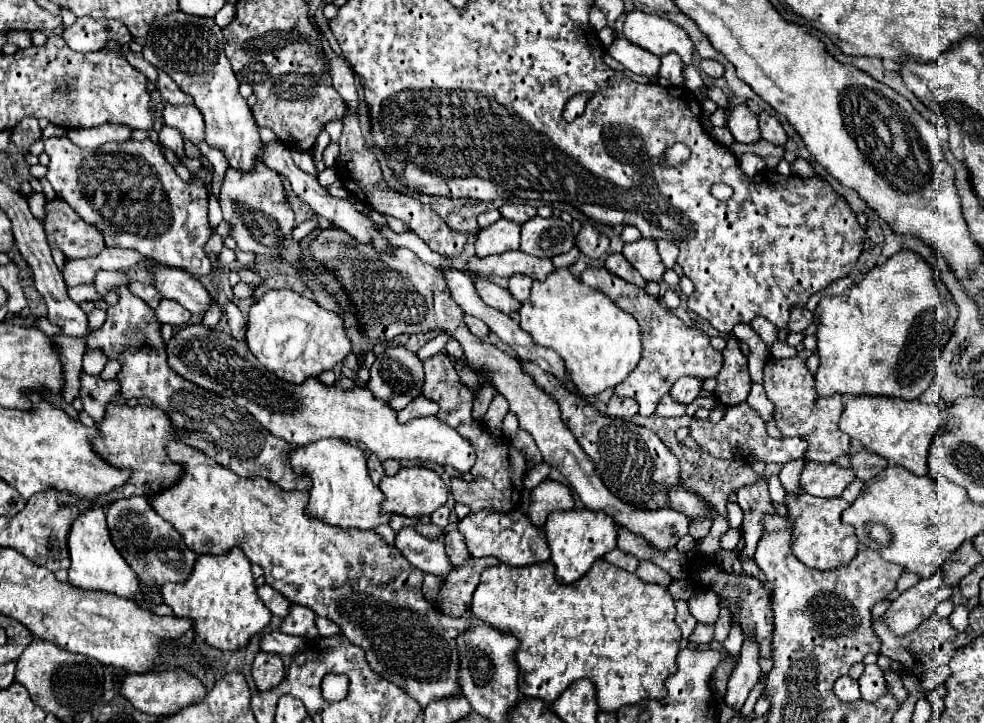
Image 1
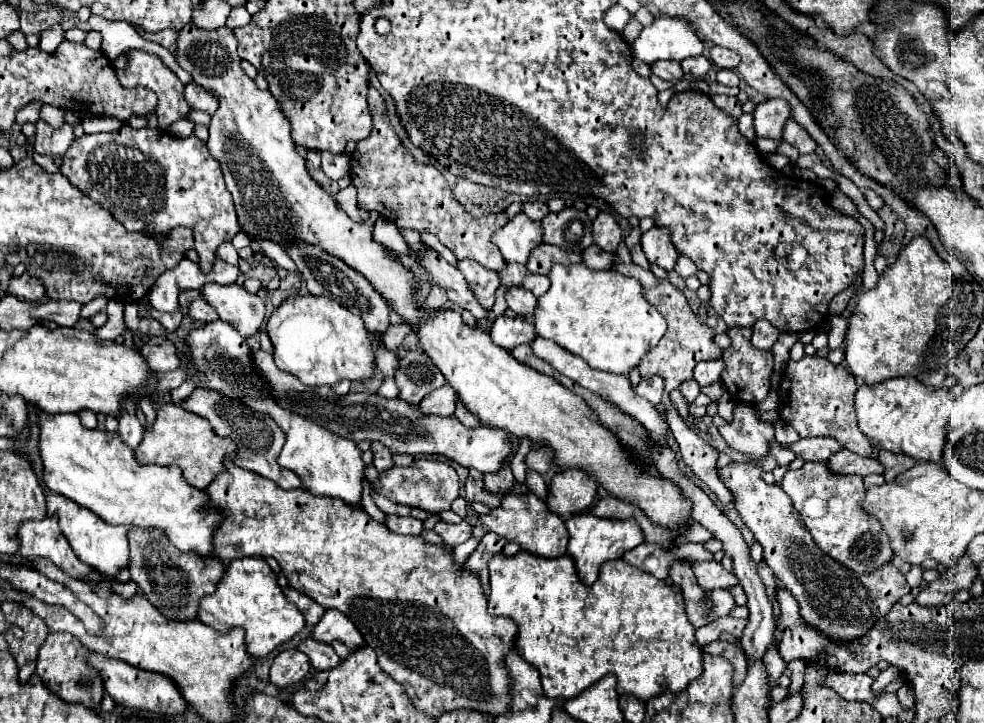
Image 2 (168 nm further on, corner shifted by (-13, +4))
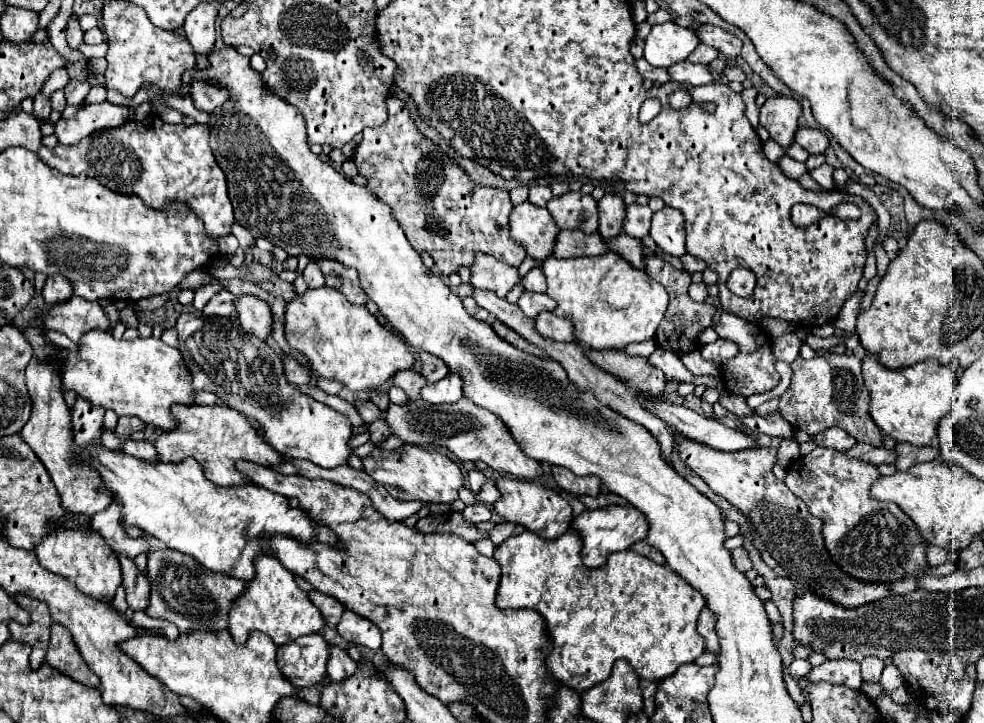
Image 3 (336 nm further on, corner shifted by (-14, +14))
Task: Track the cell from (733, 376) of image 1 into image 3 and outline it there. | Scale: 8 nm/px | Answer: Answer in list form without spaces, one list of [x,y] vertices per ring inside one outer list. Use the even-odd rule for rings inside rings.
[[[723,312],[719,316],[719,322],[715,324],[715,332],[719,334],[719,338],[731,340],[739,346],[739,354],[735,358],[731,358],[729,362],[721,364],[721,374],[723,374],[723,380],[725,380],[729,394],[739,394],[739,396],[747,398],[751,394],[769,392],[771,388],[777,386],[779,374],[775,370],[777,360],[771,350],[771,336],[767,332],[763,332],[757,322],[747,322],[743,318],[737,318],[733,314]]]

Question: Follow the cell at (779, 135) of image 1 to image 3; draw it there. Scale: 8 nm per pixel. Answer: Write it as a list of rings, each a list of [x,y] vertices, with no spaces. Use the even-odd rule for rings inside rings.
[[[801,126],[795,132],[795,142],[801,144],[809,154],[823,154],[825,148],[829,146],[827,136],[817,130],[817,128],[809,128],[809,126]]]

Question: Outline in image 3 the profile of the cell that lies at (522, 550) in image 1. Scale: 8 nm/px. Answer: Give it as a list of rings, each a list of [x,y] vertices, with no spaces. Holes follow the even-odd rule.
[[[499,478],[497,488],[501,492],[501,500],[493,504],[493,510],[505,520],[513,524],[521,524],[527,530],[535,532],[537,536],[545,540],[555,540],[563,536],[569,530],[569,524],[573,520],[571,506],[565,498],[561,498],[557,492],[543,484],[535,484],[529,480],[509,480],[509,478]]]

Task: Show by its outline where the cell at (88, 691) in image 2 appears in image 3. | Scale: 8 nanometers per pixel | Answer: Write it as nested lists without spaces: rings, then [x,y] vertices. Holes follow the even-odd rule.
[[[61,624],[51,626],[51,640],[49,640],[49,650],[47,650],[45,660],[49,666],[59,670],[61,674],[65,674],[85,686],[97,688],[101,684],[99,678],[83,662],[77,646],[73,644],[69,630]]]

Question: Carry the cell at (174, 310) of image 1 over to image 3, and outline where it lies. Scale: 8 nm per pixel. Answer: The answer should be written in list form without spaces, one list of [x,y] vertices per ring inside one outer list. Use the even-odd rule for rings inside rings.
[[[221,290],[217,292],[203,308],[205,316],[235,316],[235,306],[233,306],[235,296]]]

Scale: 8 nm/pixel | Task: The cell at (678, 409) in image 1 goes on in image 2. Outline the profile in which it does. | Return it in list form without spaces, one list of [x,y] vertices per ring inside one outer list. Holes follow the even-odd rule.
[[[688,380],[688,382],[684,382],[684,384],[680,386],[680,392],[682,392],[684,398],[692,404],[694,398],[700,394],[700,386],[696,384],[696,380]]]

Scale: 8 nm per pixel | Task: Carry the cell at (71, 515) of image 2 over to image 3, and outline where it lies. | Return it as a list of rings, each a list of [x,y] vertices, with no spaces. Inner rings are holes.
[[[33,356],[27,366],[27,388],[29,388],[31,400],[33,400],[33,412],[31,412],[29,422],[19,432],[19,436],[47,468],[53,484],[61,496],[63,510],[67,514],[85,514],[85,516],[93,516],[93,514],[105,510],[113,500],[107,492],[99,490],[97,474],[93,474],[91,470],[87,470],[81,464],[71,464],[71,460],[73,460],[71,412],[63,400],[61,382],[59,382],[59,366],[55,362],[43,364]]]

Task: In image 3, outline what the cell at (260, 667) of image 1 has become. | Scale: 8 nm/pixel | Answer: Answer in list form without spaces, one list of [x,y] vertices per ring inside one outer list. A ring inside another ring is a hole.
[[[321,634],[303,636],[303,638],[297,638],[295,642],[301,648],[301,658],[295,664],[285,664],[283,660],[277,660],[279,670],[297,688],[319,684],[327,674],[325,664],[329,656],[329,644]]]

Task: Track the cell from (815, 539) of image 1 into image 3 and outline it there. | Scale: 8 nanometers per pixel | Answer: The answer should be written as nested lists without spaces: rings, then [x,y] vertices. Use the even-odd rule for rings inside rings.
[[[815,448],[811,454],[801,456],[795,460],[789,470],[785,484],[793,490],[797,498],[801,498],[809,510],[811,516],[823,520],[823,538],[829,554],[833,560],[851,576],[867,580],[867,582],[897,582],[905,574],[919,572],[927,560],[925,560],[925,542],[919,536],[917,544],[917,530],[915,524],[901,512],[899,506],[893,502],[879,502],[869,496],[871,484],[879,478],[879,472],[873,464],[859,462],[847,458],[843,452],[837,452],[833,448]]]

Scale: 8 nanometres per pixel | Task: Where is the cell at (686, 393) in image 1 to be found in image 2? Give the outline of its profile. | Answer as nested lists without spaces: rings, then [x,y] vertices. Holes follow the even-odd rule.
[[[710,360],[710,362],[696,364],[696,368],[694,368],[694,380],[700,386],[708,386],[708,384],[720,380],[722,370],[724,370],[724,362],[722,360]]]

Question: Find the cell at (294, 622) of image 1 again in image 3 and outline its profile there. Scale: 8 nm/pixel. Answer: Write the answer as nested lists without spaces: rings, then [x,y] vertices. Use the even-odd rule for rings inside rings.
[[[351,610],[343,612],[343,618],[339,620],[339,626],[335,630],[347,642],[355,642],[355,644],[365,646],[369,650],[377,650],[381,646],[379,628],[373,622],[369,622],[367,618],[353,614]]]

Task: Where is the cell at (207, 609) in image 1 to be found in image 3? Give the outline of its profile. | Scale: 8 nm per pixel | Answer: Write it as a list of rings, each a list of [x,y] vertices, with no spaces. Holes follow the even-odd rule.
[[[271,556],[255,558],[255,578],[247,582],[247,590],[237,598],[231,606],[229,614],[229,634],[237,644],[247,640],[251,630],[265,632],[277,646],[283,646],[303,634],[319,632],[325,626],[321,612],[311,604],[307,592],[303,592],[297,584],[293,574]]]

